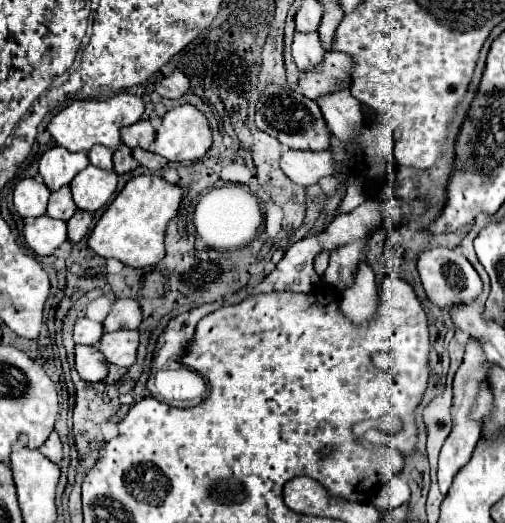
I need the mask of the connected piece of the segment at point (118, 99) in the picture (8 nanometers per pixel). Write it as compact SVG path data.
M121 92L107 100L75 100L71 106L61 110L47 126L55 142L69 152L89 152L95 144L103 144L115 150L121 144L119 130L123 126L131 126L141 120L143 114L143 100L129 92Z

